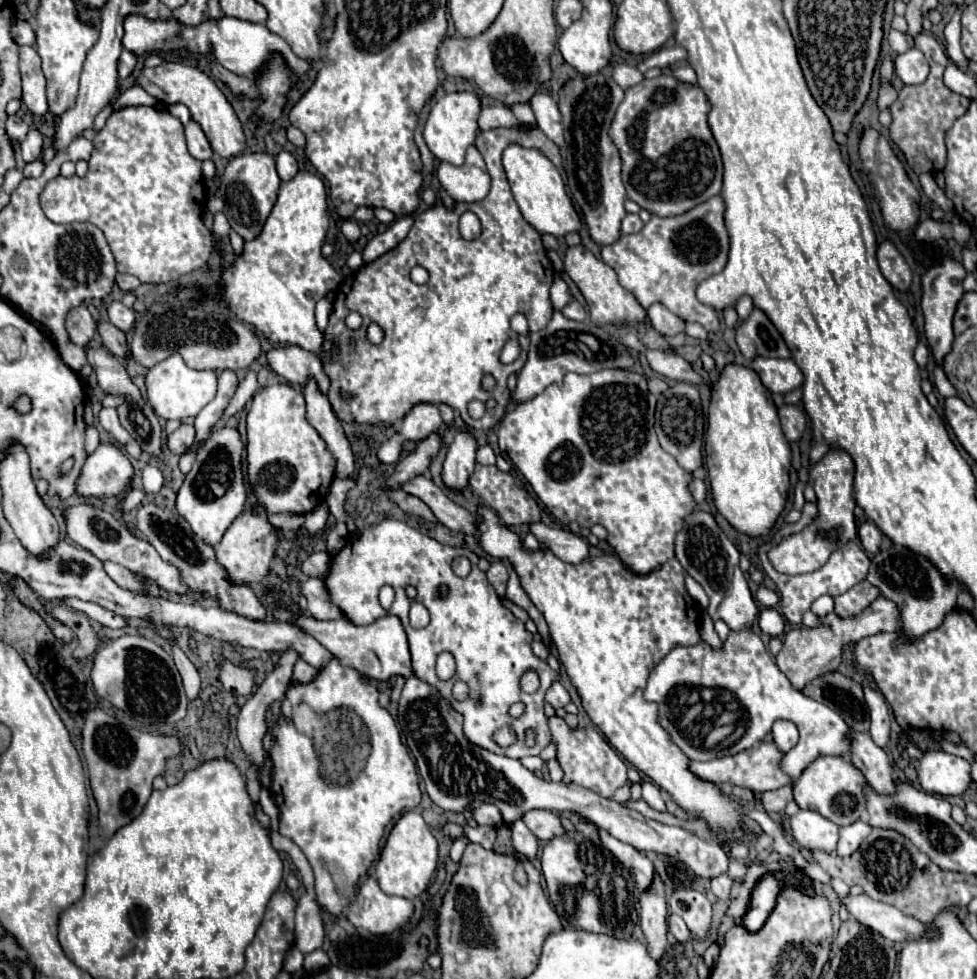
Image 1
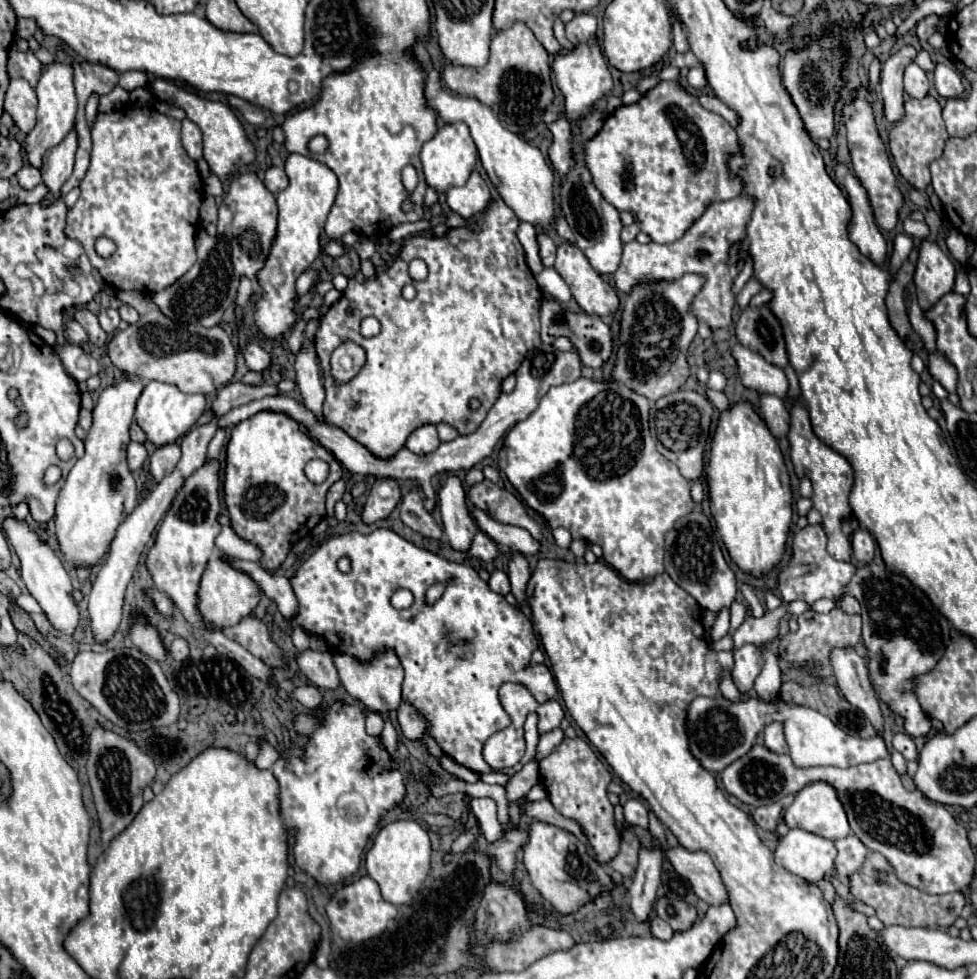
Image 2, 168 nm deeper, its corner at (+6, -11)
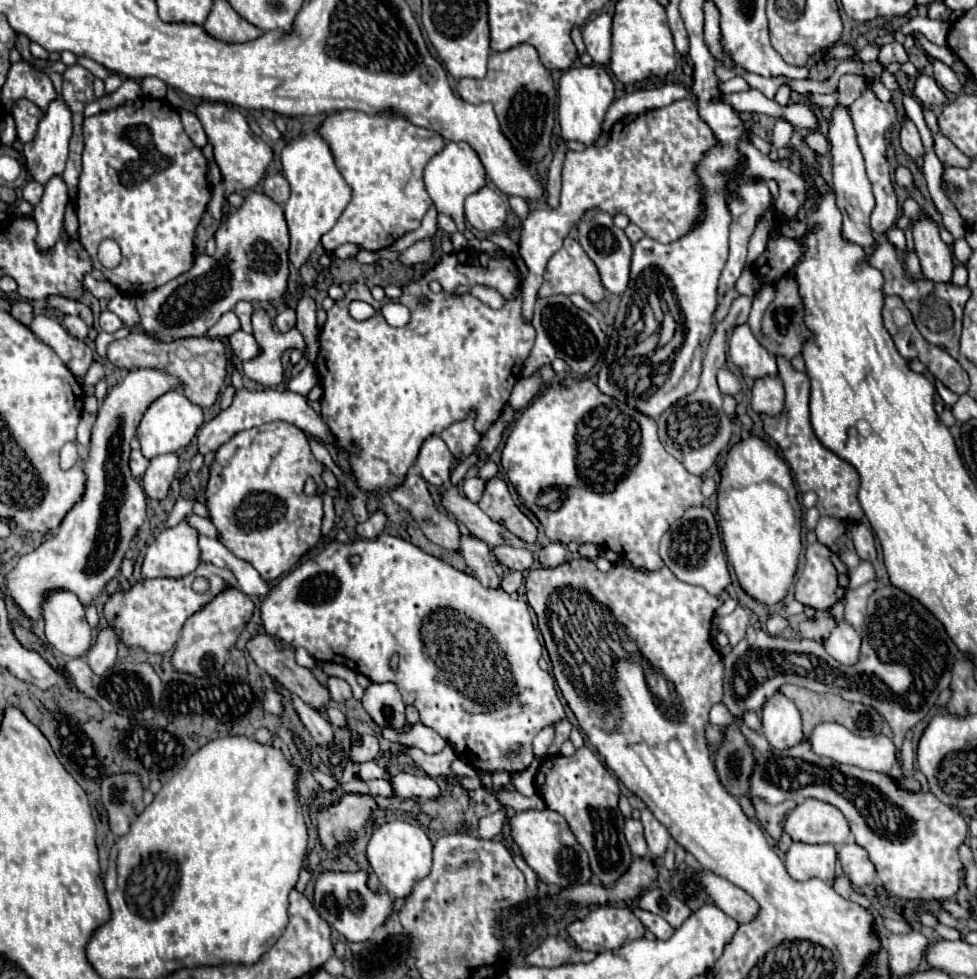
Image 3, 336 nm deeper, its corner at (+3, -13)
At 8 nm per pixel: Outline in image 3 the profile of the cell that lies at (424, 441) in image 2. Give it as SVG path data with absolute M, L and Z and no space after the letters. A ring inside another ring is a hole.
M428 437L418 455L418 467L422 477L432 485L442 485L450 479L450 471L454 467L452 453L440 437Z

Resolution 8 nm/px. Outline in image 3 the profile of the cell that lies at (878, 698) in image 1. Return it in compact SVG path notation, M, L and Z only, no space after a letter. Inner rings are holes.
M836 603L830 613L838 621L838 625L830 631L830 637L824 641L824 649L842 665L852 665L860 655L860 633L844 621L842 603Z

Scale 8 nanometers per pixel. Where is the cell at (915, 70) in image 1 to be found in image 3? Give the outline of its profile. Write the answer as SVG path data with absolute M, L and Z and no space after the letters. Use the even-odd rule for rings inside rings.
M920 75L916 79L914 93L920 99L920 103L926 107L940 107L948 101L946 93L940 89L940 85L934 81L934 77L928 77L928 75Z

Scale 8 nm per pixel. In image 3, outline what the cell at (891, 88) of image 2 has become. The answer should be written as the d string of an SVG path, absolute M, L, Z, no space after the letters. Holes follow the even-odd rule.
M906 117L904 123L902 123L902 129L900 129L900 143L902 143L902 149L906 151L906 155L916 163L916 167L922 171L922 163L924 163L924 147L922 147L922 141L920 141L920 135L918 135L918 129L916 125Z

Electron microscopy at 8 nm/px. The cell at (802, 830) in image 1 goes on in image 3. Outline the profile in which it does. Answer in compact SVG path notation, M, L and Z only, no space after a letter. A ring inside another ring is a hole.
M792 843L784 863L788 875L796 881L808 881L812 877L830 881L836 869L836 849L832 845Z

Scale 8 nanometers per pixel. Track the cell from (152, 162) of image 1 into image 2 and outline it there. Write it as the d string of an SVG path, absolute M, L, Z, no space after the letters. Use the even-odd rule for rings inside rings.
M129 105L113 113L99 113L91 137L91 165L79 185L81 195L77 203L67 209L65 235L85 247L85 253L109 287L117 291L133 289L147 295L159 293L181 279L197 261L195 231L203 201L203 183L195 161L181 145L181 123L157 113L153 107L141 109ZM99 237L107 237L117 245L115 253L107 259L95 253L95 241Z

